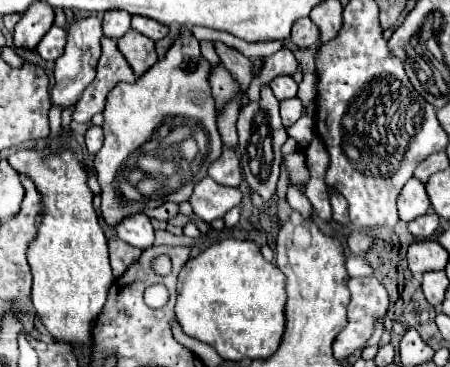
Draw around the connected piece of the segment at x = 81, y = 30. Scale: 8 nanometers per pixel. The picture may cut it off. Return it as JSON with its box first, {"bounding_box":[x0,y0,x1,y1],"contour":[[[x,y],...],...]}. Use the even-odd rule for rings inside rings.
{"bounding_box":[51,17,103,109],"contour":[[[99,17],[77,19],[69,25],[69,39],[67,39],[65,53],[55,61],[55,85],[51,89],[51,103],[53,105],[57,105],[61,109],[77,105],[85,87],[95,79],[97,61],[101,57],[101,37],[103,37],[103,31],[101,31]]]}

